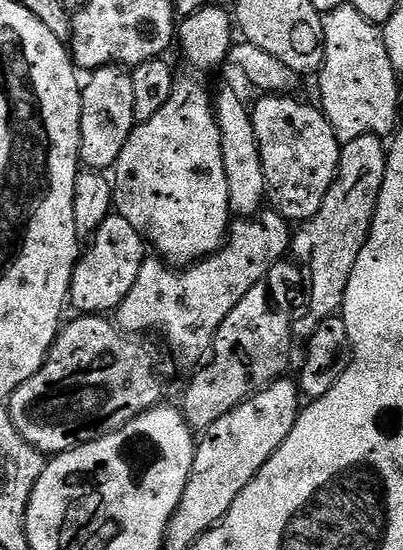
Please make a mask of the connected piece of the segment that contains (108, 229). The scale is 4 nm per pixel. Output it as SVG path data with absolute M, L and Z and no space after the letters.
M116 214L108 215L96 228L89 245L89 253L86 256L84 253L73 269L73 280L69 283L67 296L72 307L74 304L78 308L78 313L109 314L118 308L123 298L127 298L141 269L141 261L146 255L146 245L135 230L135 226L131 226L127 218Z

